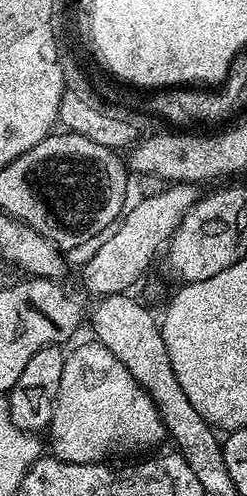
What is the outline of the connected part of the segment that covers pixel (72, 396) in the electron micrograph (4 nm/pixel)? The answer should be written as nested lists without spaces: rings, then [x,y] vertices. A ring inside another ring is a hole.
[[[97,341],[91,343],[82,343],[74,352],[69,352],[64,361],[64,373],[60,373],[60,393],[56,401],[56,409],[52,413],[52,421],[48,428],[48,436],[50,435],[50,447],[53,458],[63,459],[69,463],[101,463],[103,461],[110,461],[113,455],[134,455],[137,451],[146,451],[149,447],[157,445],[161,439],[167,438],[166,426],[162,424],[162,418],[158,416],[156,405],[152,401],[152,397],[146,392],[141,385],[134,380],[132,373],[122,364],[114,354],[106,348],[105,345]]]

